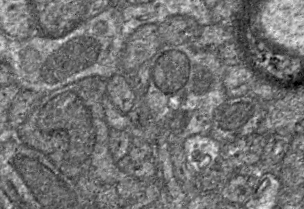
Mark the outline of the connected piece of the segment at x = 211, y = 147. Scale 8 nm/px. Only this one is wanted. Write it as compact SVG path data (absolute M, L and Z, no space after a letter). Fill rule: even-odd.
M196 134L185 139L182 147L188 166L197 175L217 164L222 144L210 135Z

